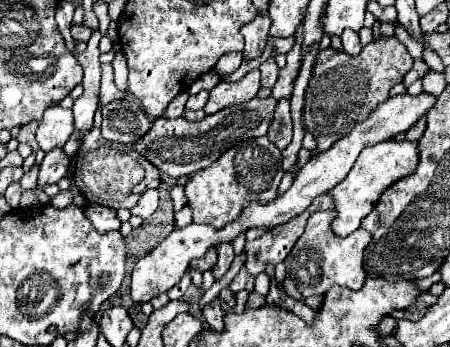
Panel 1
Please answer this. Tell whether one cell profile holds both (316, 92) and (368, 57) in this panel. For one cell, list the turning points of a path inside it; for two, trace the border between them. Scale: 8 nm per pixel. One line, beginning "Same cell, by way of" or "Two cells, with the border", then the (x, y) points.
Same cell, by way of (343, 71)

